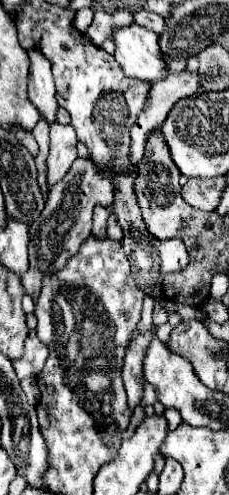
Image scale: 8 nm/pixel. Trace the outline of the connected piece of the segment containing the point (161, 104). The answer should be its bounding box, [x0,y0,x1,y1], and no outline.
[131,70,201,166]

